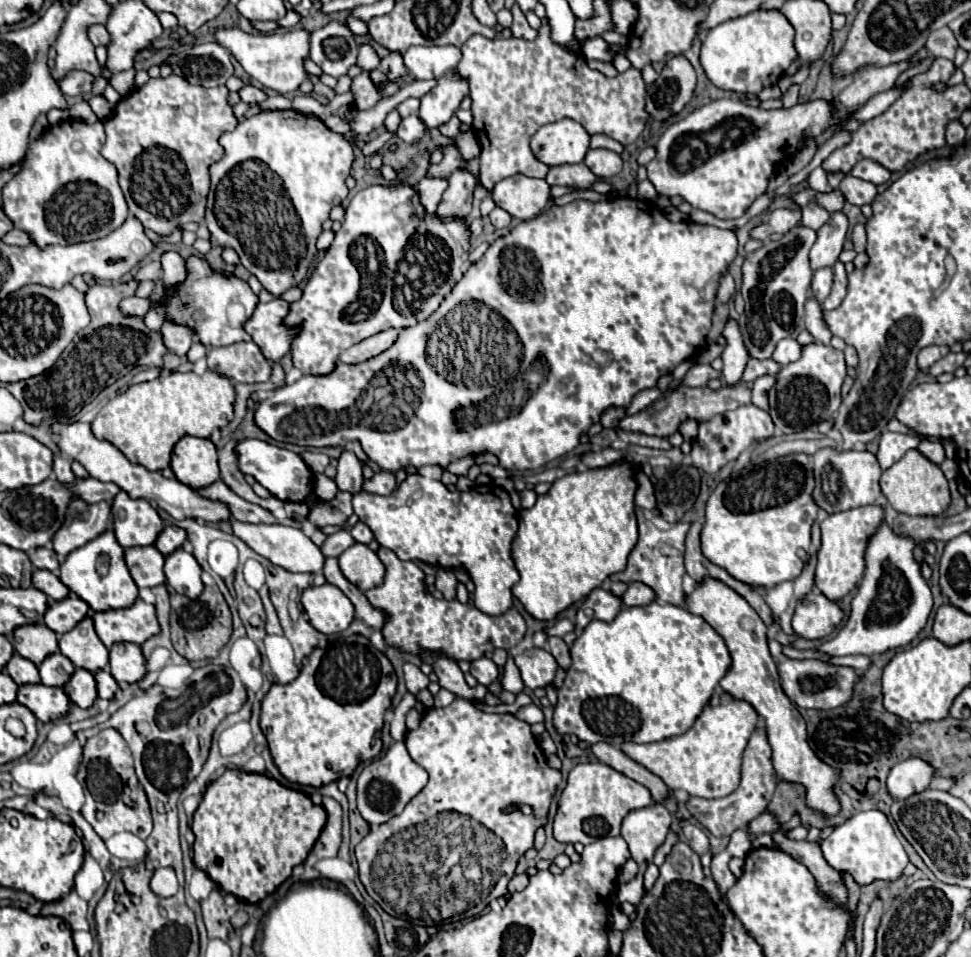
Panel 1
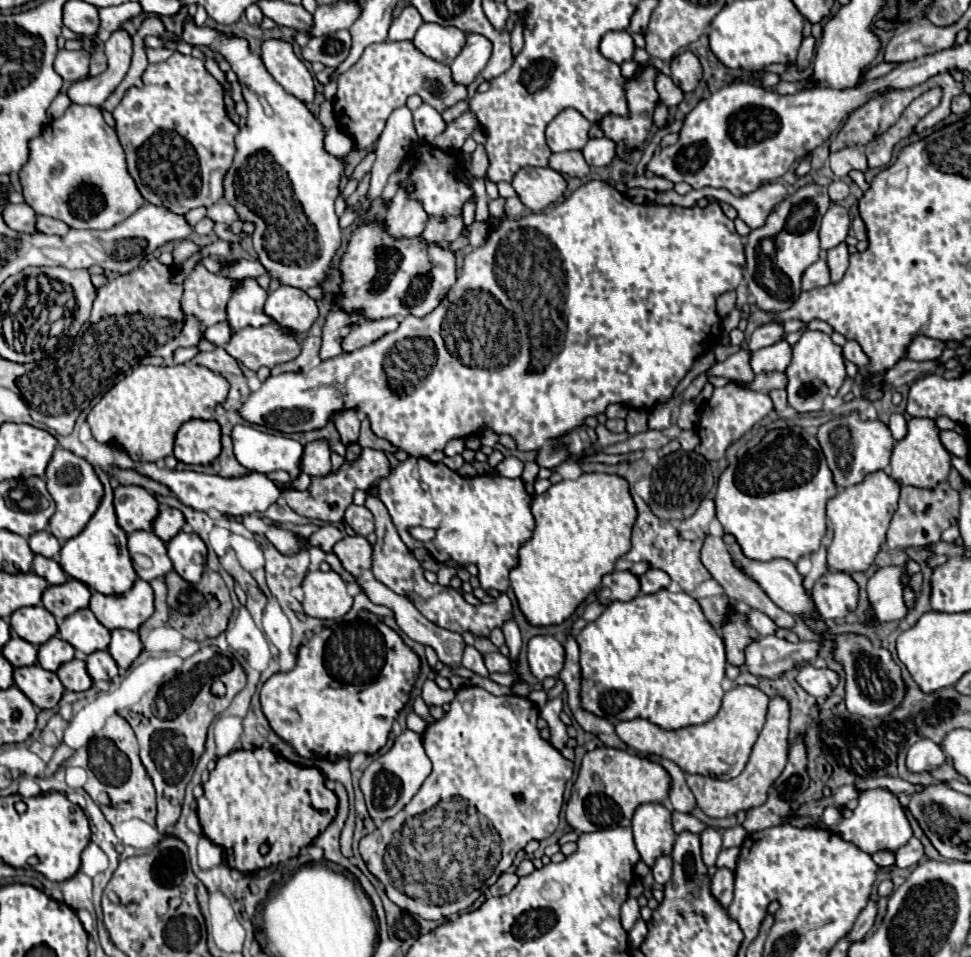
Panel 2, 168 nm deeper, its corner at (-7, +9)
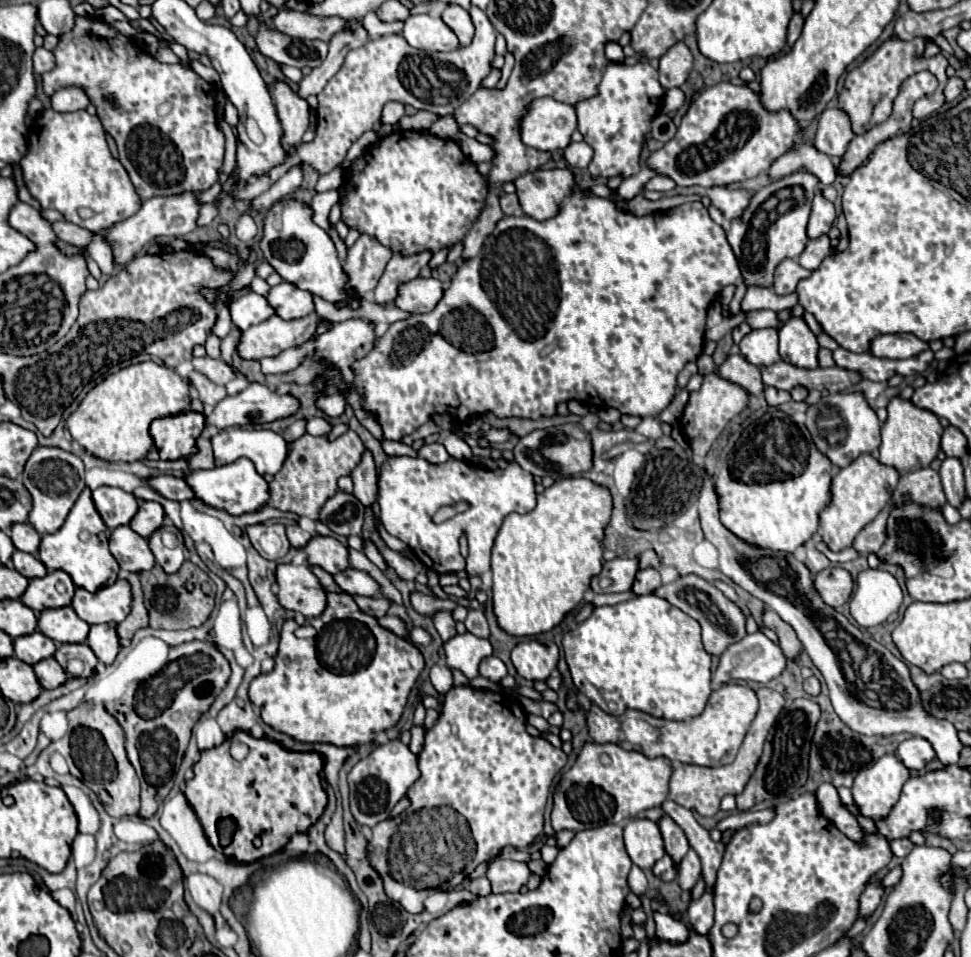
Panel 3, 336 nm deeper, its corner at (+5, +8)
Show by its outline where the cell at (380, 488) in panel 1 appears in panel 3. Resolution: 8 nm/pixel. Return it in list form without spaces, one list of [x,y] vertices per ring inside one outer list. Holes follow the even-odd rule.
[[[348,429],[334,441],[330,441],[326,435],[312,437],[304,433],[300,439],[288,443],[288,457],[284,461],[284,467],[274,475],[274,481],[270,483],[270,499],[265,506],[276,507],[280,511],[292,511],[300,517],[316,521],[326,499],[338,491],[338,477],[350,475],[352,469],[358,465],[362,453],[364,443],[352,429]]]

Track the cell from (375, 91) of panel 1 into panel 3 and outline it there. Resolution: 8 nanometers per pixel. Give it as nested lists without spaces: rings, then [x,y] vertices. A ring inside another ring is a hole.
[[[472,7],[470,15],[476,35],[470,45],[456,51],[442,53],[414,49],[402,35],[384,35],[370,39],[358,49],[352,49],[346,55],[340,71],[318,95],[316,135],[310,143],[302,143],[298,147],[300,161],[310,165],[318,175],[340,167],[350,145],[358,141],[364,131],[378,127],[382,107],[388,101],[412,105],[442,117],[452,113],[458,105],[462,105],[462,101],[474,95],[482,87],[482,79],[492,71],[496,31],[482,9]]]

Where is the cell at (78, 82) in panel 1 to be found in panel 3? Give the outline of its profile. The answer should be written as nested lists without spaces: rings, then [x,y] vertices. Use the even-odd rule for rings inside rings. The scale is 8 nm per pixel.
[[[36,47],[32,61],[34,61],[34,73],[36,75],[42,75],[42,73],[54,69],[54,55],[50,51],[46,51],[44,47]]]

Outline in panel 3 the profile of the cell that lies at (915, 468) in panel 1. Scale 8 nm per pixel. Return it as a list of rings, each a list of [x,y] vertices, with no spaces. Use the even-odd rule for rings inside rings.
[[[900,395],[892,397],[888,403],[888,419],[882,423],[882,445],[878,449],[878,459],[884,465],[896,467],[898,471],[912,471],[930,465],[930,461],[940,451],[944,427],[938,417],[928,409],[918,409],[910,399],[902,399]]]

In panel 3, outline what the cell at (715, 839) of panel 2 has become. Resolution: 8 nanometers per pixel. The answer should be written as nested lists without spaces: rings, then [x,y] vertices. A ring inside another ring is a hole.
[[[690,849],[686,853],[686,857],[680,861],[680,869],[678,869],[678,885],[682,891],[688,891],[696,885],[696,881],[700,879],[700,859],[698,855]]]

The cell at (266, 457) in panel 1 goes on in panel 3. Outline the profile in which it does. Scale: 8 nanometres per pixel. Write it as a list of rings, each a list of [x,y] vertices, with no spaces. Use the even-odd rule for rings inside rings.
[[[246,425],[246,429],[228,427],[210,441],[214,449],[214,463],[218,467],[232,463],[238,457],[248,457],[260,475],[274,475],[286,459],[284,437],[254,425]]]

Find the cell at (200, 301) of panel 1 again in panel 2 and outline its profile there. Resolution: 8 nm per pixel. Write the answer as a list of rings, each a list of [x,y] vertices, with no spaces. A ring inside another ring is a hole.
[[[254,278],[236,282],[234,290],[236,292],[232,292],[232,298],[226,304],[226,316],[232,330],[270,324],[270,318],[264,314],[264,302],[268,294],[258,286]]]

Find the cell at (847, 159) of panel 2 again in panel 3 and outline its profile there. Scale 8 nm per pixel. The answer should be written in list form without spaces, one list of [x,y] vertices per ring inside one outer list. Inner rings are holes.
[[[824,109],[818,119],[818,131],[814,137],[814,145],[826,155],[842,157],[848,143],[852,141],[854,131],[850,127],[850,119],[842,109]]]

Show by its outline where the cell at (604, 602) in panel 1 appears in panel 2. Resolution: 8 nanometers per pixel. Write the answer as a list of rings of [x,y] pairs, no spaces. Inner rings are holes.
[[[612,572],[604,576],[602,588],[610,588],[612,600],[632,600],[640,592],[638,578],[630,572]]]

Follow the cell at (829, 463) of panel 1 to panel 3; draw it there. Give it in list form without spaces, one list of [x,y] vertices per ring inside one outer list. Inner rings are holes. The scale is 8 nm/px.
[[[860,391],[822,395],[822,399],[818,403],[808,407],[806,427],[808,427],[816,447],[836,467],[846,467],[862,453],[876,453],[878,445],[880,445],[880,421]]]

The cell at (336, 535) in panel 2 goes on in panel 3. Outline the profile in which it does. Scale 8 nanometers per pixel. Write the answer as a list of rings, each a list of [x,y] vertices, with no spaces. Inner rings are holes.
[[[286,525],[286,537],[288,537],[290,545],[296,549],[302,549],[310,539],[310,535],[306,531],[302,531],[298,525]]]

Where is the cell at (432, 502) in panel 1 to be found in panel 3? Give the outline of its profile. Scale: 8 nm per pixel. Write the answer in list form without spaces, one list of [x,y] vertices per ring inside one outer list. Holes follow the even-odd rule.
[[[388,457],[382,467],[380,467],[380,477],[378,477],[378,505],[380,505],[380,519],[384,529],[398,537],[400,541],[404,541],[414,553],[416,557],[432,571],[436,573],[458,573],[466,567],[466,559],[460,555],[460,547],[458,547],[458,531],[456,529],[498,529],[502,519],[498,515],[496,509],[486,509],[486,505],[482,503],[504,503],[504,517],[512,511],[512,513],[528,513],[534,509],[536,505],[536,491],[534,491],[534,479],[530,473],[526,473],[524,469],[518,469],[518,463],[512,461],[508,463],[506,469],[484,469],[478,467],[470,461],[462,461],[462,459],[448,459],[446,463],[434,465],[428,463],[426,459],[420,457]],[[458,501],[468,501],[470,509],[454,515],[452,519],[446,519],[444,523],[436,525],[432,521],[432,515],[446,505],[454,505]]]

